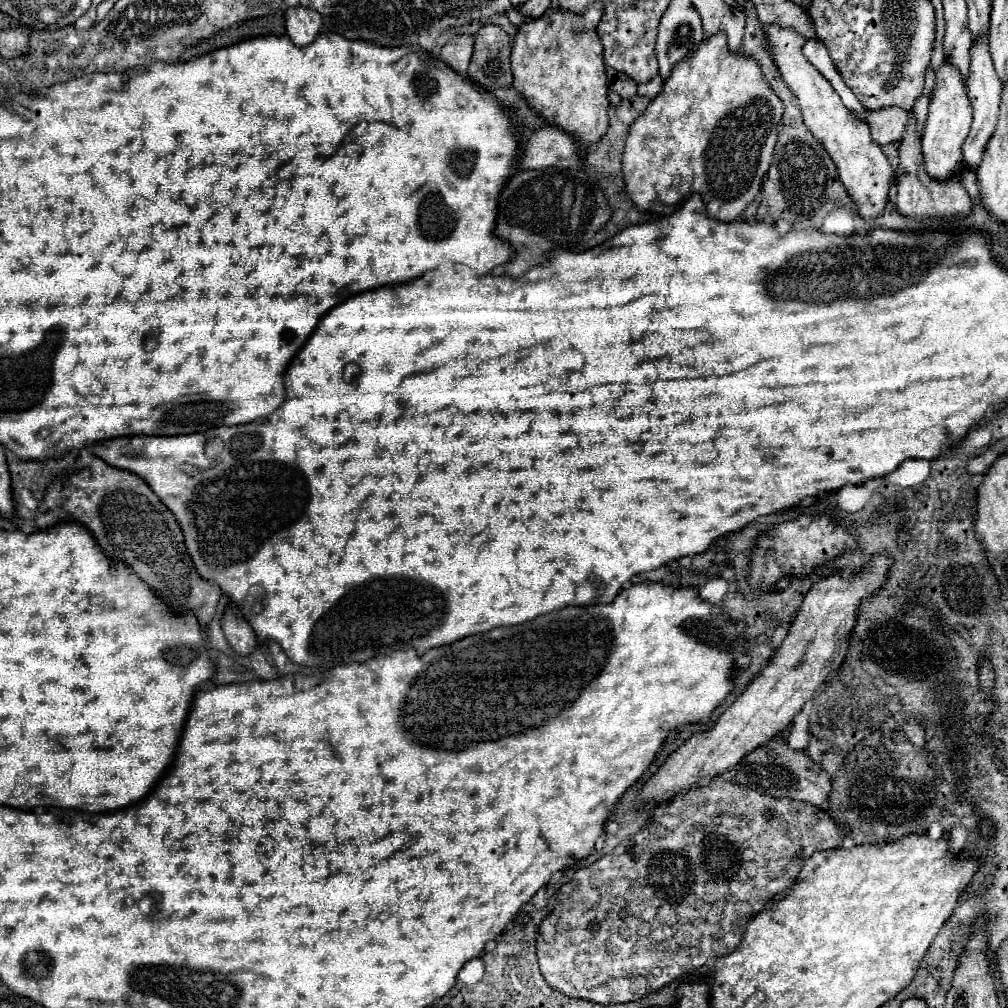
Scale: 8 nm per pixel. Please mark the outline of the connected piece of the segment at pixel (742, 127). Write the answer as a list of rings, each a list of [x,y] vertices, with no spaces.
[[[718,32],[712,38],[706,38],[700,46],[696,46],[694,52],[690,52],[680,64],[674,66],[670,78],[664,82],[662,92],[648,104],[648,108],[644,110],[644,114],[640,118],[636,118],[636,122],[632,124],[632,128],[628,130],[628,138],[626,138],[626,148],[624,148],[624,156],[622,156],[622,172],[624,172],[624,184],[626,184],[626,194],[628,198],[634,202],[634,206],[638,210],[650,210],[650,212],[662,212],[662,210],[654,210],[654,204],[678,204],[678,200],[684,196],[684,190],[688,192],[696,192],[702,196],[704,206],[706,206],[706,214],[710,218],[716,218],[720,222],[732,222],[738,220],[742,216],[742,212],[746,210],[746,206],[756,198],[756,194],[760,192],[764,174],[770,168],[772,162],[772,150],[776,144],[776,136],[778,136],[778,122],[782,118],[782,102],[780,98],[770,90],[768,82],[764,80],[760,66],[746,56],[738,56],[738,54],[730,54],[728,46],[726,46],[726,36],[722,32]]]

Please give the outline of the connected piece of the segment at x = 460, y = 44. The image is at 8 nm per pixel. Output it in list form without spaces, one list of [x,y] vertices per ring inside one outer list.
[[[458,36],[456,40],[448,42],[442,50],[440,50],[440,60],[450,66],[454,72],[458,72],[460,76],[466,76],[468,70],[468,62],[472,58],[474,52],[474,42],[470,36]]]

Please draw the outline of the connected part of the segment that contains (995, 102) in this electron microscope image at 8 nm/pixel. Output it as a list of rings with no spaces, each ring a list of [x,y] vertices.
[[[978,38],[972,48],[970,48],[970,56],[972,56],[972,64],[970,64],[970,74],[968,74],[968,98],[972,102],[972,110],[974,110],[974,120],[972,120],[972,128],[970,134],[962,146],[962,158],[964,164],[970,170],[978,170],[980,160],[984,156],[984,148],[988,146],[988,140],[992,138],[992,134],[996,132],[996,120],[998,120],[998,108],[1000,108],[1000,94],[1002,94],[1002,82],[994,70],[990,52],[988,52],[988,38]]]

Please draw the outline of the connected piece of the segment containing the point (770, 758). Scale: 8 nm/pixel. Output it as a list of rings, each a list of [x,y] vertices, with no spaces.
[[[772,738],[768,744],[748,752],[744,760],[738,764],[738,772],[734,776],[736,784],[744,784],[756,792],[764,792],[776,798],[792,798],[792,800],[804,800],[814,806],[822,806],[830,794],[830,780],[828,774],[812,762],[802,750],[790,748],[784,740]]]

